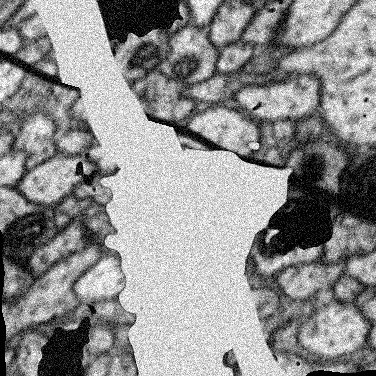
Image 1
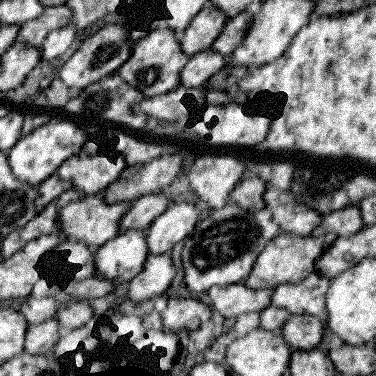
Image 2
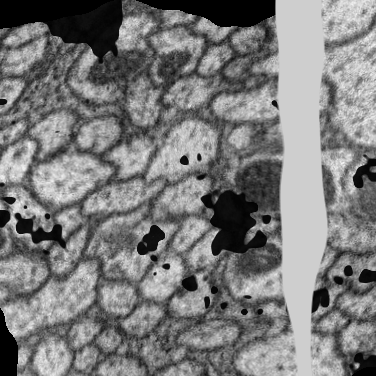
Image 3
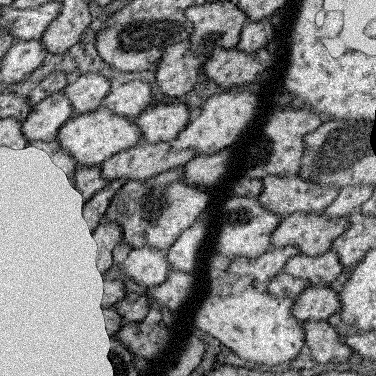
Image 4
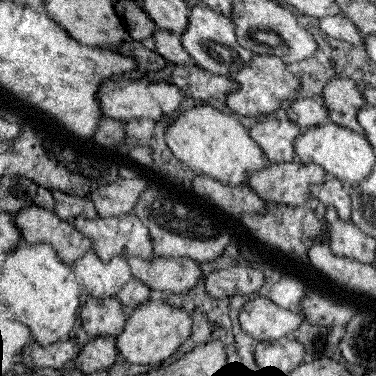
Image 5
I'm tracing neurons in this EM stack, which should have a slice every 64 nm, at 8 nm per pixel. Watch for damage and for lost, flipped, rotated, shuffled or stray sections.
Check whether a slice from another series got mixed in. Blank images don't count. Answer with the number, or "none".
none

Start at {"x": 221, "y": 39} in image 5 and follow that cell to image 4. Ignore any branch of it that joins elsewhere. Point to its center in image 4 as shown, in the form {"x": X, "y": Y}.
{"x": 219, "y": 25}

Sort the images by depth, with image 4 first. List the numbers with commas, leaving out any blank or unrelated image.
4, 3, 5, 1, 2

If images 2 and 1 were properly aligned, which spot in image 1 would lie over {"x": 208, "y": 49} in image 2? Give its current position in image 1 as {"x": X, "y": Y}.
{"x": 232, "y": 44}

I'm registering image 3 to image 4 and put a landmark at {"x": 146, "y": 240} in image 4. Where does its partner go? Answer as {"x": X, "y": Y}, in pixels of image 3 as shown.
{"x": 128, "y": 269}

